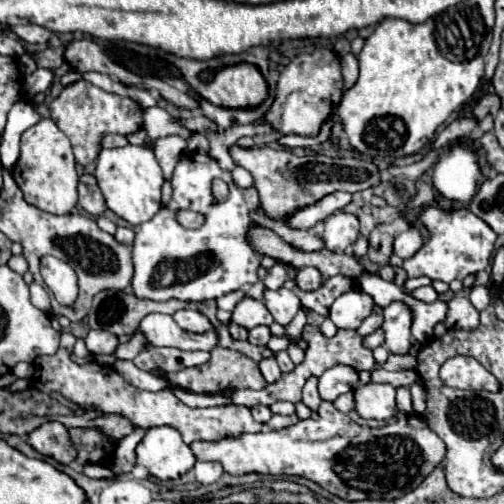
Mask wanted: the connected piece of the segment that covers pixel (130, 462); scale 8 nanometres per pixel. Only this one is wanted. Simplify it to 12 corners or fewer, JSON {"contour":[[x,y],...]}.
{"contour":[[135,428],[133,434],[113,450],[113,474],[131,472],[137,460],[135,448],[145,430]]}

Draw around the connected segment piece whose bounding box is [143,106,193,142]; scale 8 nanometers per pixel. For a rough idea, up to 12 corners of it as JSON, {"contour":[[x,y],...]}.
{"contour":[[145,110],[145,132],[151,142],[165,136],[191,138],[193,130],[181,126],[167,110]]}

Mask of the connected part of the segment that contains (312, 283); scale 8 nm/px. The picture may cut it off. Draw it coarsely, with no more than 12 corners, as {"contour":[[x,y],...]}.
{"contour":[[299,268],[295,284],[311,292],[323,284],[315,268]]}

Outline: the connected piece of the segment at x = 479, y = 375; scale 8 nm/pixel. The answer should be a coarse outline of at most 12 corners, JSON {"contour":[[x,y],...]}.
{"contour":[[471,356],[449,358],[441,380],[451,388],[501,388],[497,378]]}

